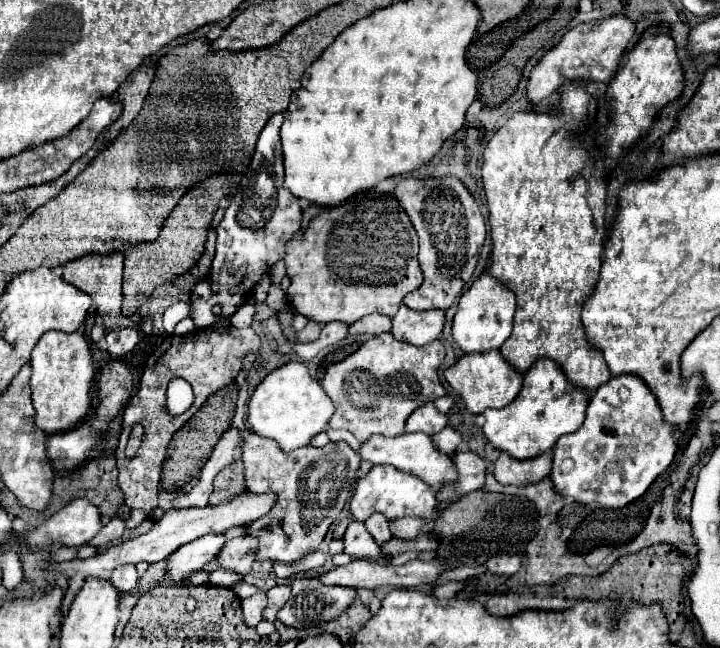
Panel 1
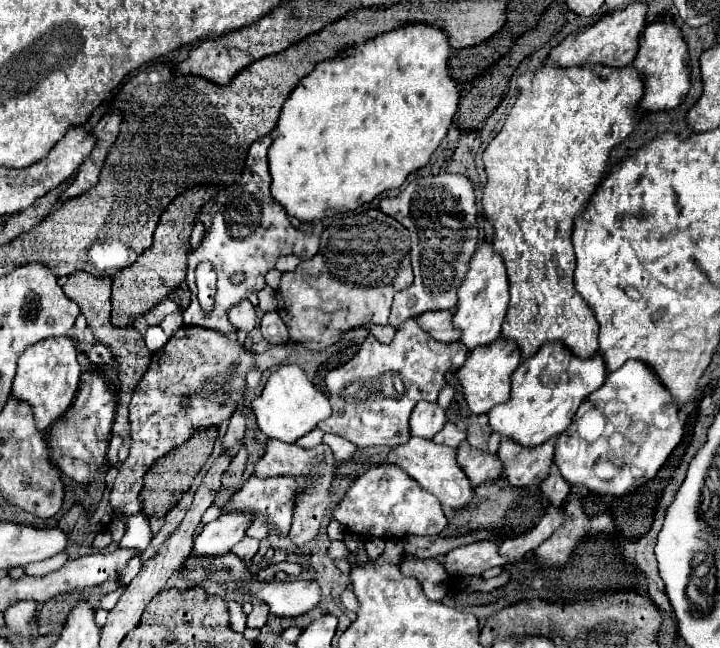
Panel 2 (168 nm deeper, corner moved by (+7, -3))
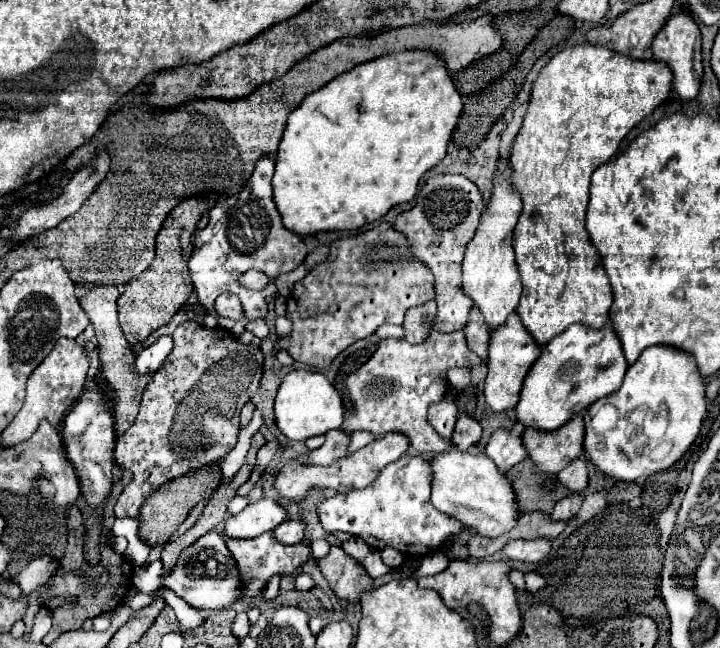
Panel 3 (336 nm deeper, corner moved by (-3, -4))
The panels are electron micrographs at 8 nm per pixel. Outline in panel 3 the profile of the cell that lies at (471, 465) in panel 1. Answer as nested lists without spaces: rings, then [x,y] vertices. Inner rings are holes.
[[[499,428],[495,434],[491,434],[485,454],[503,472],[507,472],[515,464],[519,464],[523,458],[527,458],[527,450],[521,442],[521,436],[511,436],[511,432],[505,428]]]

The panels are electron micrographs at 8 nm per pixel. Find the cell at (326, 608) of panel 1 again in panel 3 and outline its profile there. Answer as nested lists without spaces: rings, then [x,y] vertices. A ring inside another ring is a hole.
[[[215,530],[207,532],[207,536],[201,536],[189,548],[185,548],[183,554],[179,554],[175,568],[169,574],[163,572],[161,560],[155,560],[147,568],[135,568],[131,582],[139,592],[157,592],[161,588],[169,588],[181,600],[185,600],[189,606],[203,608],[203,610],[211,610],[211,608],[221,610],[239,600],[239,596],[237,596],[237,590],[239,590],[237,566],[233,562],[231,552],[227,550],[223,538]]]

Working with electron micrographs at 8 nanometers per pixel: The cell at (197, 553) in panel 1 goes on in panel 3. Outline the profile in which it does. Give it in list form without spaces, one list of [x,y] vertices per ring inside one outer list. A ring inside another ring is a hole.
[[[263,498],[263,500],[251,502],[237,516],[231,516],[225,524],[225,536],[229,536],[229,538],[257,538],[263,532],[275,530],[285,520],[287,520],[285,508],[281,508],[271,498]]]

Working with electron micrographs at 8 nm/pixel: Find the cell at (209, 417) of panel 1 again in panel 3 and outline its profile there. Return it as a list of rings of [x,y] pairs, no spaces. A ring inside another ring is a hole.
[[[207,466],[203,470],[197,470],[193,474],[187,474],[183,478],[177,478],[177,480],[171,480],[171,484],[165,484],[161,486],[157,492],[153,492],[141,506],[139,510],[139,538],[147,544],[147,546],[159,546],[159,544],[165,544],[171,534],[183,524],[183,520],[189,516],[189,512],[201,502],[201,500],[207,500],[213,492],[215,492],[215,486],[219,486],[219,480],[221,480],[221,472],[219,472],[219,466]]]

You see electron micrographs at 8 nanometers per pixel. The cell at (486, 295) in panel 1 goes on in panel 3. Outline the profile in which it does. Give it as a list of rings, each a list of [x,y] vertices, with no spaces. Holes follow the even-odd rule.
[[[509,152],[501,156],[505,162],[505,170],[495,168],[495,174],[491,178],[493,188],[491,188],[491,198],[489,204],[481,216],[479,228],[475,232],[475,238],[469,242],[461,270],[461,286],[465,294],[475,302],[475,306],[481,310],[485,316],[487,324],[491,330],[501,326],[511,312],[515,312],[519,298],[521,298],[521,280],[515,264],[515,252],[513,252],[513,230],[521,214],[521,196],[513,186],[511,178],[511,168],[509,168]]]

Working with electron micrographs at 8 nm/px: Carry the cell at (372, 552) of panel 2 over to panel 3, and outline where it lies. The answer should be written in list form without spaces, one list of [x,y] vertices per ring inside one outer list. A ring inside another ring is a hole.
[[[383,548],[381,558],[389,568],[399,568],[403,564],[403,554],[399,550],[395,550],[395,548]]]

